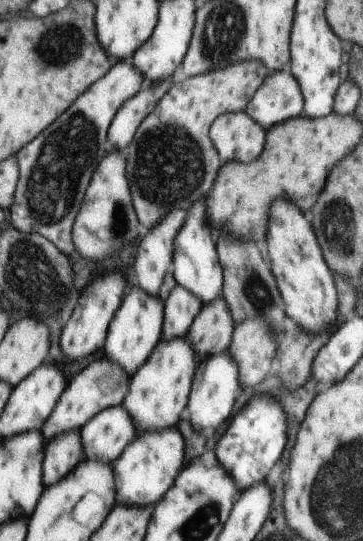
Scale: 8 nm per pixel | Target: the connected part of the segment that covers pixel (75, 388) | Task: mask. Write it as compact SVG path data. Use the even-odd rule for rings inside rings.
M107 356L97 359L87 367L83 368L77 376L74 376L66 391L63 392L62 398L59 399L50 419L41 429L43 436L47 438L47 442L55 440L59 434L67 434L73 430L81 430L86 426L94 416L103 412L109 406L121 404L121 398L125 398L129 390L130 376L127 375L117 362L107 360Z

